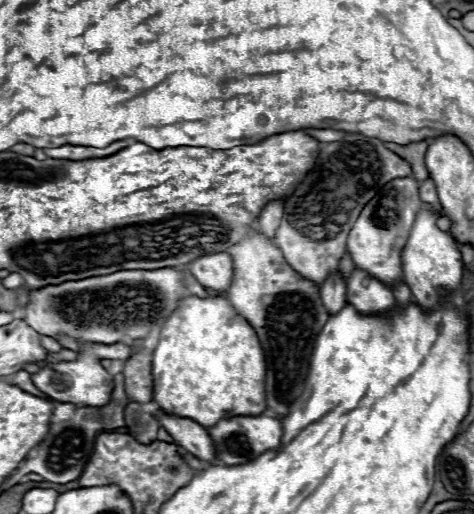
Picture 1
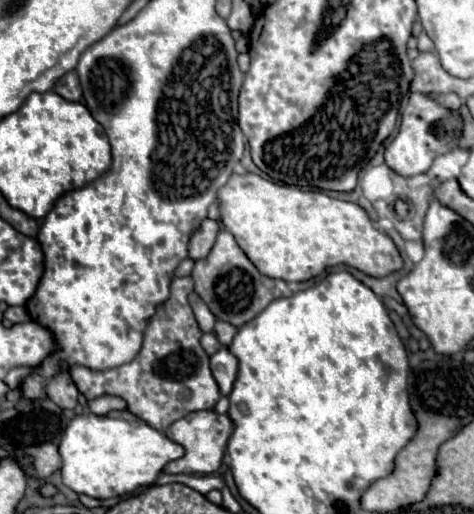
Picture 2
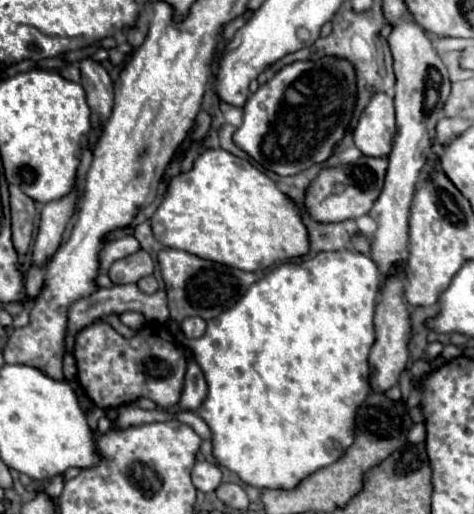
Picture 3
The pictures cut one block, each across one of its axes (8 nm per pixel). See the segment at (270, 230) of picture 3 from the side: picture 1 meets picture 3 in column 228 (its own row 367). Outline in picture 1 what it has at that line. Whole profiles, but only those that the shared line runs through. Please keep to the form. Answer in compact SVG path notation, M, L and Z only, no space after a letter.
M186 296L166 318L156 350L152 352L154 402L168 414L196 420L204 428L220 418L244 414L256 416L266 410L266 358L256 330L236 314L222 296Z

